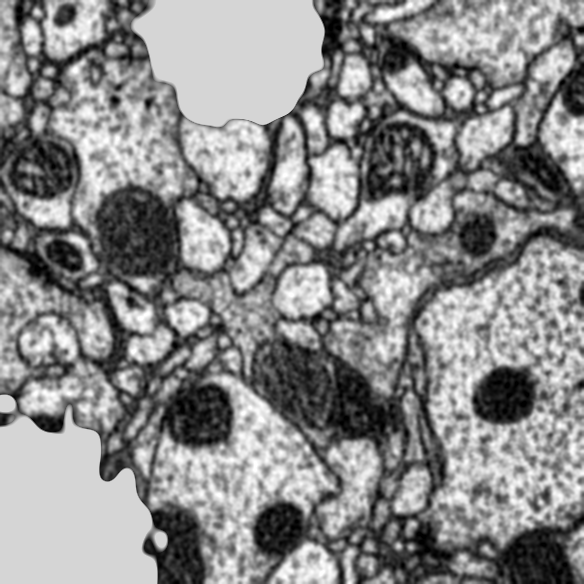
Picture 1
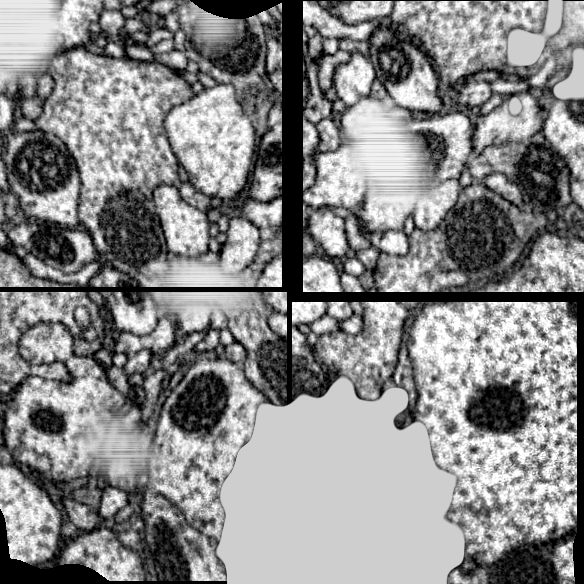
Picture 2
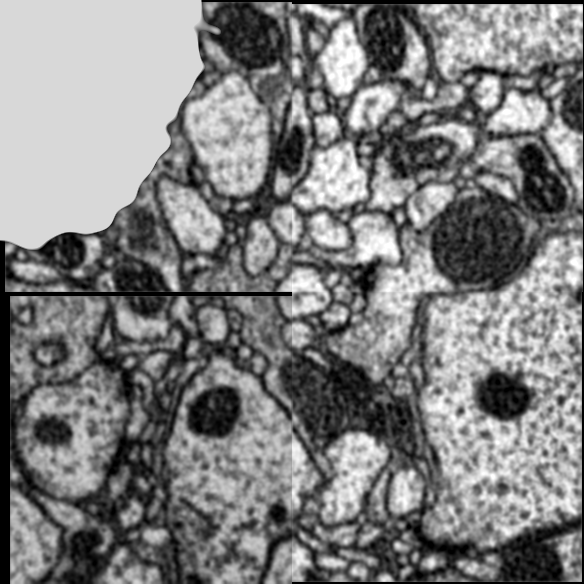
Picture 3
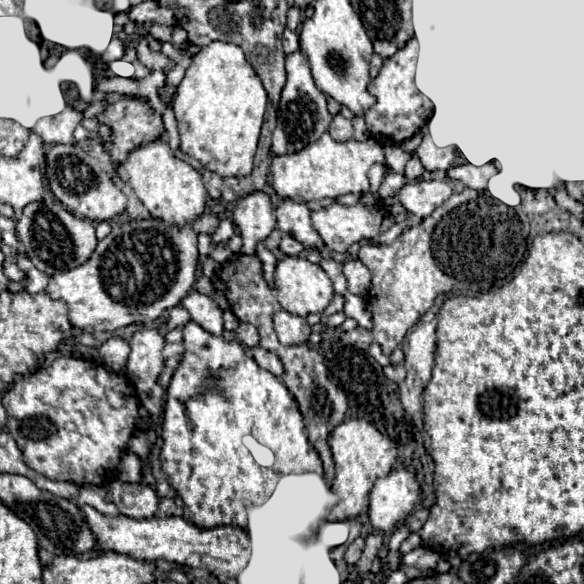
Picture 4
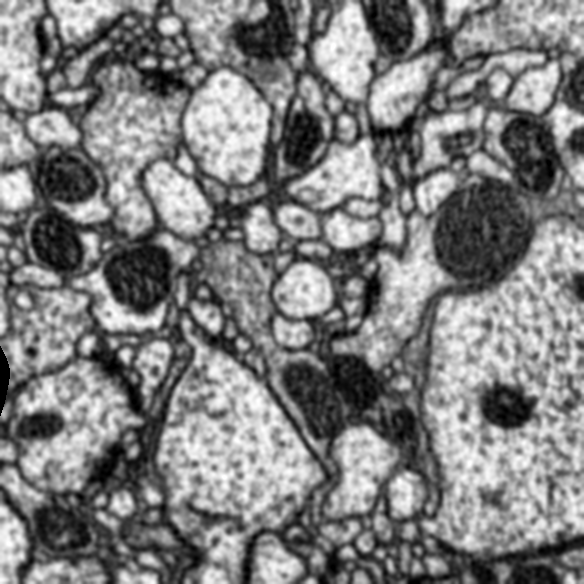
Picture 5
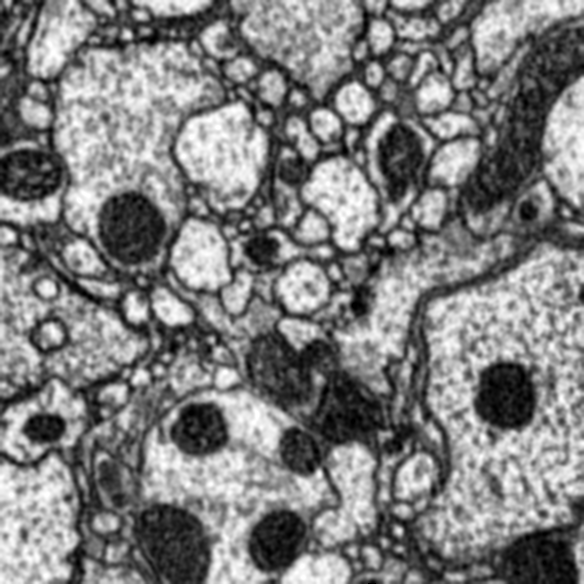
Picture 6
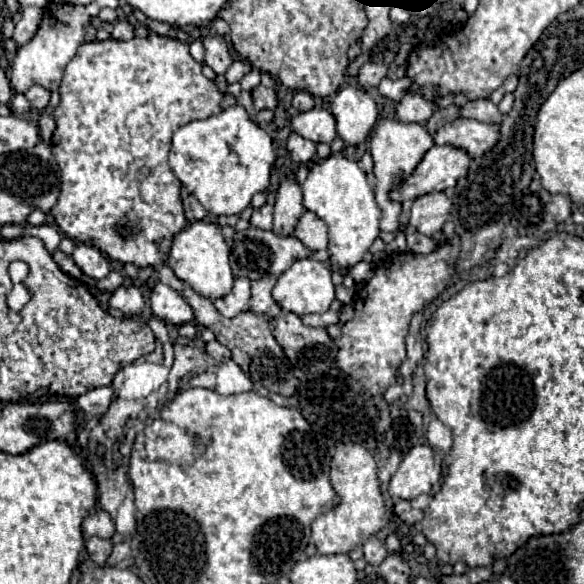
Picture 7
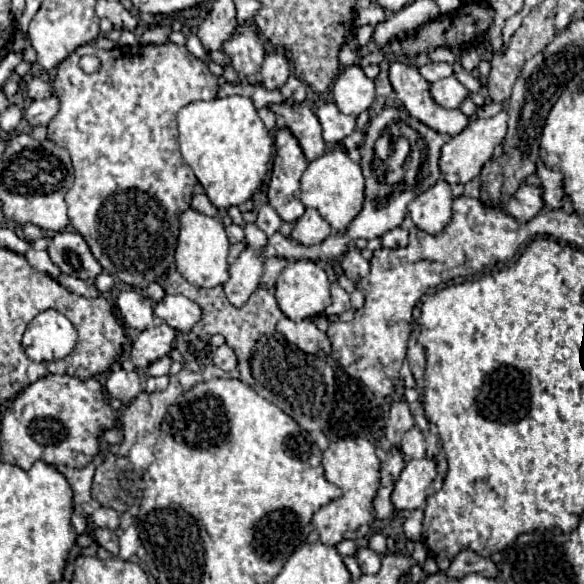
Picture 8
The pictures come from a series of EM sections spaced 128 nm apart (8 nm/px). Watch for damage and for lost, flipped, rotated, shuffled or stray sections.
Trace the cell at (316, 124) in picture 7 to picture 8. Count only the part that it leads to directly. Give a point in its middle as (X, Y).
(335, 126)

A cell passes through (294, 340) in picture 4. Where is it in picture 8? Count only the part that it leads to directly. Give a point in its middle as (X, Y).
(304, 335)

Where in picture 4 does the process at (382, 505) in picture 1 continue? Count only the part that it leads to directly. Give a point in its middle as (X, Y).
(354, 552)

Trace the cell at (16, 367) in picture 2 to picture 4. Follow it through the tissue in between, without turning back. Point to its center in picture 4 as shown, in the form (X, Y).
(29, 325)

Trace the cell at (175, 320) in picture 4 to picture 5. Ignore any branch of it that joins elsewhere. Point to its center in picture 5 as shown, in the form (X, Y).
(183, 296)

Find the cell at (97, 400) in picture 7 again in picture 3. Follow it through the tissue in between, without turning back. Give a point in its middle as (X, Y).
(157, 365)

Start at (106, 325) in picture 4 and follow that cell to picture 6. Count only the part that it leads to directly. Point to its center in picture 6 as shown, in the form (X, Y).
(135, 306)

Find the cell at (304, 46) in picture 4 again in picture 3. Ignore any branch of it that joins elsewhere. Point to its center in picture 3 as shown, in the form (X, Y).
(344, 63)

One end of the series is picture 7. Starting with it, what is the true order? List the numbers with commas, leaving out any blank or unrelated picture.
7, 6, 8, 1, 2, 3, 5, 4

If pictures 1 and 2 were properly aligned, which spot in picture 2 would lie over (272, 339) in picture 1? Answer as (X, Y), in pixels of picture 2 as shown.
(268, 332)

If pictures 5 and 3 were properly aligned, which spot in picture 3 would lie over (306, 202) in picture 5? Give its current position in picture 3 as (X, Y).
(294, 205)

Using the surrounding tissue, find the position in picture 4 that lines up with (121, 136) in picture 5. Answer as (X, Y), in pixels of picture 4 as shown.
(117, 126)

